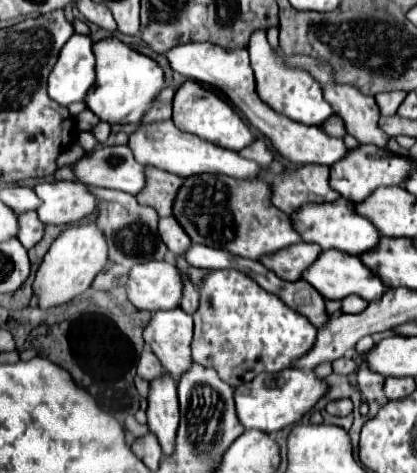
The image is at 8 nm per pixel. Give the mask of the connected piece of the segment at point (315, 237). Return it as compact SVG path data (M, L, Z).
M339 197L333 203L321 203L321 205L303 205L299 207L299 211L291 213L291 225L293 229L301 235L301 239L305 243L317 243L321 249L339 249L343 253L351 253L351 255L361 255L367 249L375 247L379 243L381 233L377 233L377 229L361 215L355 213L353 203Z

